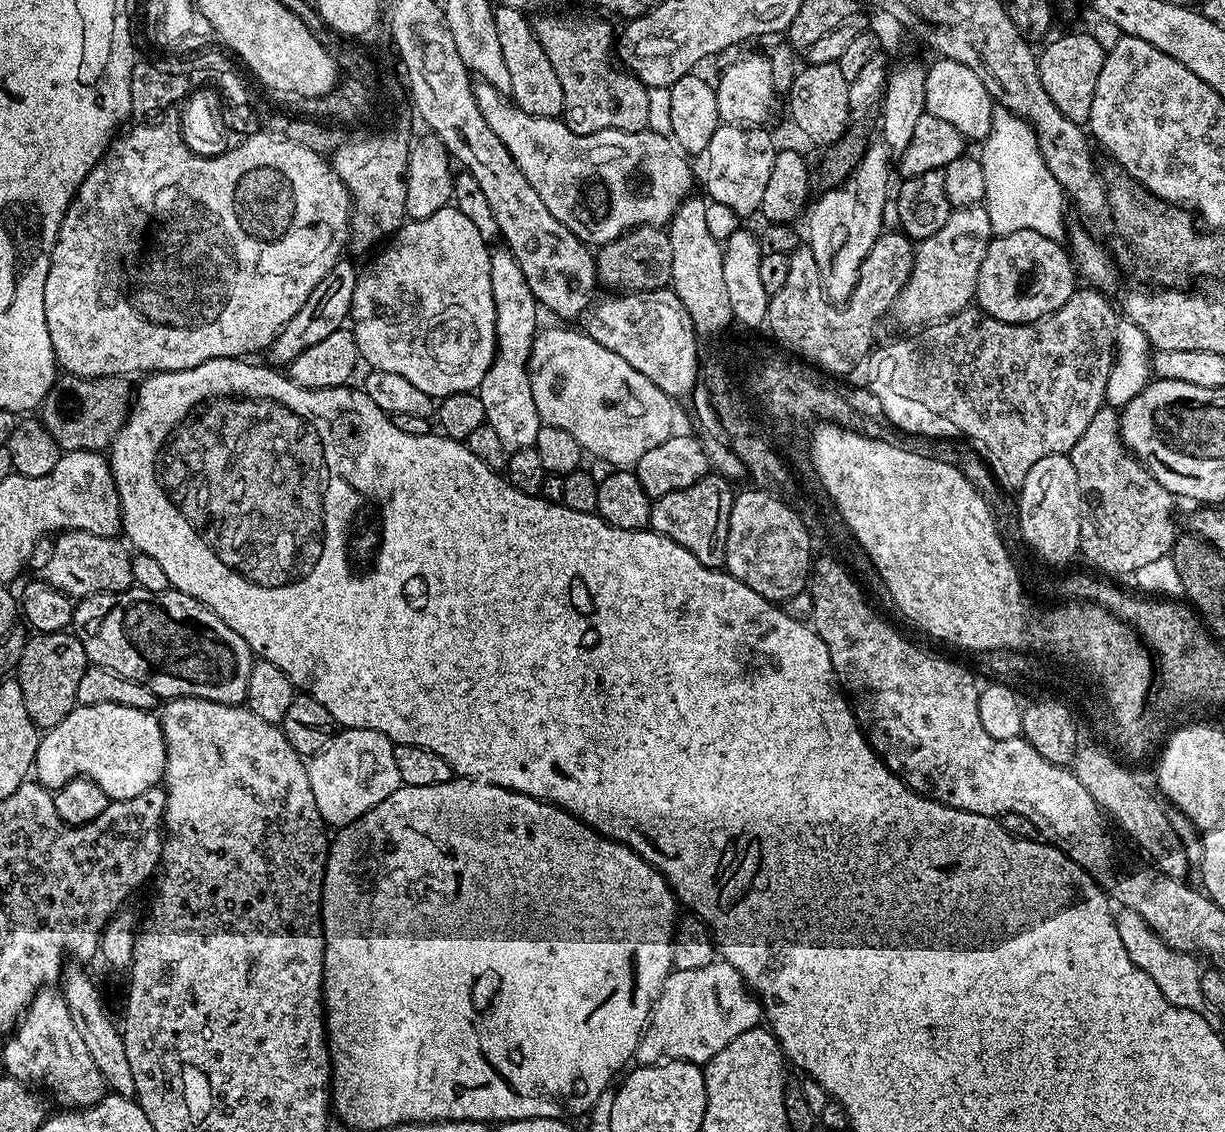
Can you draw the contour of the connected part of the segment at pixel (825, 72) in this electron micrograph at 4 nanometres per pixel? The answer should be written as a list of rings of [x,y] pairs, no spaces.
[[[839,63],[808,64],[797,71],[786,95],[788,112],[796,123],[796,128],[808,140],[827,146],[841,140],[849,131],[848,115],[854,112],[850,102],[849,80],[845,78]]]

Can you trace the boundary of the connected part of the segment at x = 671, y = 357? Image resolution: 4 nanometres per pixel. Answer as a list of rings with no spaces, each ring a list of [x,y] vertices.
[[[671,287],[655,288],[652,292],[626,292],[623,294],[608,294],[605,300],[600,300],[588,312],[586,331],[594,342],[606,346],[618,358],[630,362],[638,374],[646,374],[658,390],[671,396],[673,401],[680,402],[683,396],[688,396],[696,388],[696,382],[701,379],[702,348],[696,345],[698,333],[690,314],[686,314],[686,306],[682,306],[682,298],[672,292]]]

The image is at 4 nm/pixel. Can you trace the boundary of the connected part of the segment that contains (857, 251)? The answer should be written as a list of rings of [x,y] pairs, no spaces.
[[[883,141],[869,143],[851,175],[843,183],[825,189],[826,192],[817,201],[815,199],[809,209],[806,247],[814,250],[814,262],[818,262],[824,292],[833,304],[841,305],[850,298],[860,277],[862,262],[866,262],[870,250],[874,250],[874,242],[884,230],[883,214],[892,188],[891,160],[891,151]]]

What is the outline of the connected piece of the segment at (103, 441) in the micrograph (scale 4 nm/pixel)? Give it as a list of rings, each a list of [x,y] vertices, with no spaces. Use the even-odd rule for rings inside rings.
[[[61,375],[46,394],[42,405],[42,422],[50,430],[50,438],[65,452],[103,453],[128,422],[134,403],[134,388],[126,376],[69,376]]]

